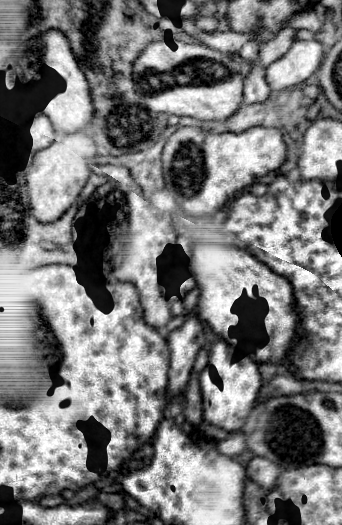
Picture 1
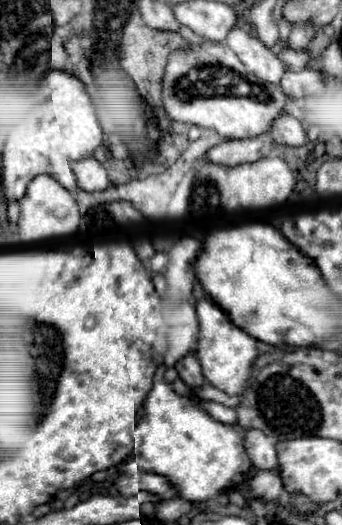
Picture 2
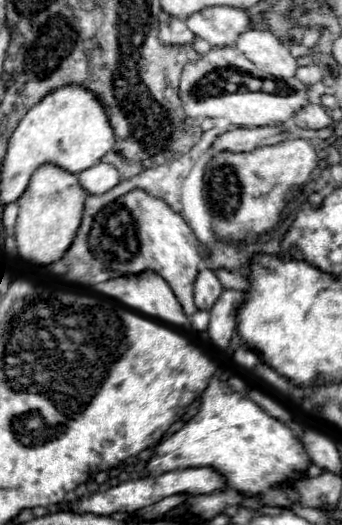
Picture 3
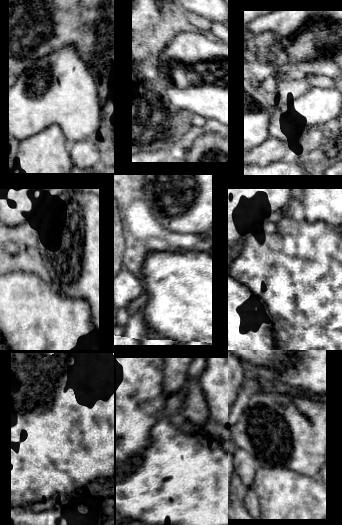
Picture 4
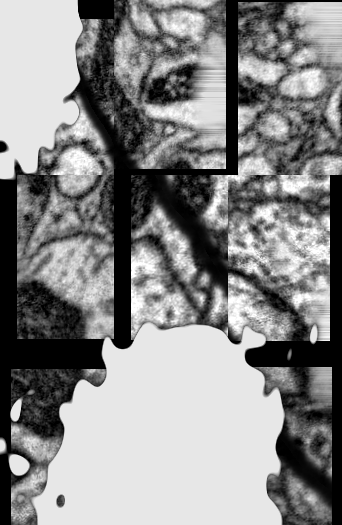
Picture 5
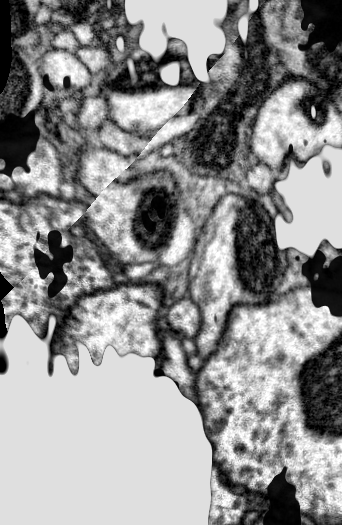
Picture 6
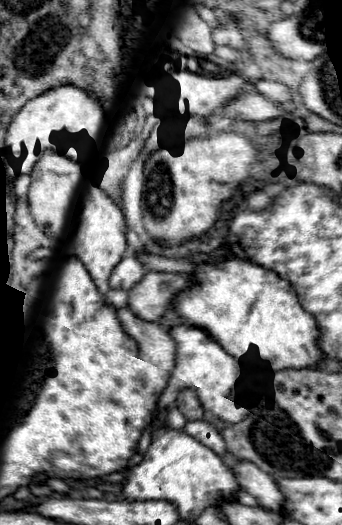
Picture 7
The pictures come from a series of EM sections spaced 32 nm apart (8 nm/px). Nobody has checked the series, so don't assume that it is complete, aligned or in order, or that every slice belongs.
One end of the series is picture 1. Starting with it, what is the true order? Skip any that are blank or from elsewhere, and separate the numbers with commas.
1, 4, 6, 5, 2, 3, 7

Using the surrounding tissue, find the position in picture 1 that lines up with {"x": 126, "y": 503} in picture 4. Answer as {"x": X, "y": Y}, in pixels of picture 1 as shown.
{"x": 145, "y": 495}

